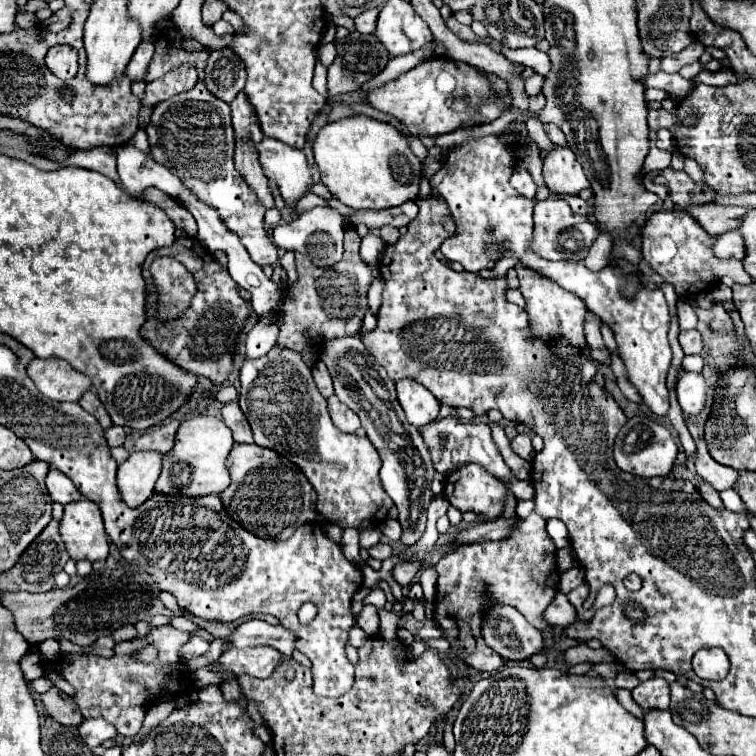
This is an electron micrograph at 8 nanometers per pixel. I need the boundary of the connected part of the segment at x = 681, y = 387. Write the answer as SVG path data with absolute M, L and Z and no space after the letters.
M686 372L678 380L678 386L676 386L678 402L680 402L680 408L686 416L696 416L704 410L706 390L708 390L706 378L698 372Z

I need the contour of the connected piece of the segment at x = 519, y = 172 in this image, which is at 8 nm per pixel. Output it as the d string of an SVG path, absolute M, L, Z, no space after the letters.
M516 168L516 170L514 170L510 184L512 184L522 196L526 196L526 198L534 198L534 194L536 194L536 184L534 184L532 176L528 176L528 172L526 172L524 168Z

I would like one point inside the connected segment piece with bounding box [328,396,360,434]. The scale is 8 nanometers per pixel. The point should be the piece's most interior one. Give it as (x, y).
(342, 416)

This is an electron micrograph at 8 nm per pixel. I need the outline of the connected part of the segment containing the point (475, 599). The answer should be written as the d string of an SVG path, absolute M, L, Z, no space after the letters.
M536 512L520 520L508 538L458 546L444 554L432 568L438 572L434 620L444 630L444 638L450 640L452 654L462 658L468 666L494 672L504 664L496 652L488 650L480 636L480 592L488 592L490 598L518 608L538 630L548 626L542 620L542 612L558 590L556 548L546 534L546 520Z

